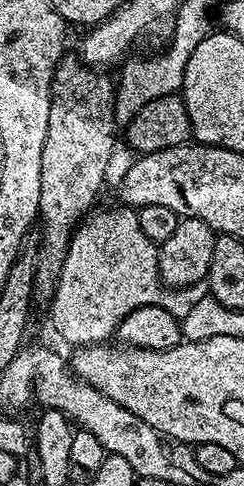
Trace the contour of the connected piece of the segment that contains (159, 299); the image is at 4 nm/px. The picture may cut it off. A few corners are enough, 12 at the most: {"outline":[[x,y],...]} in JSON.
{"outline":[[123,203],[64,252],[52,325],[107,342],[138,307],[182,319],[207,280],[167,288],[160,250]]}

